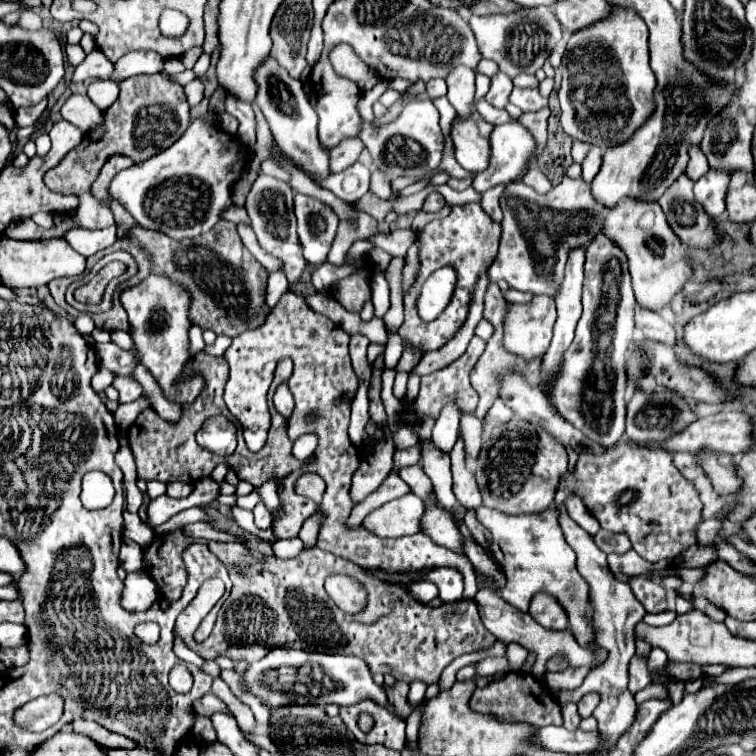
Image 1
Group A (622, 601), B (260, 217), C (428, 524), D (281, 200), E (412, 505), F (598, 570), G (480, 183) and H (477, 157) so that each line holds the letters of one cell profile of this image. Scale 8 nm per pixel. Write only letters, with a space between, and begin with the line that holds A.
A F
B D
C
E
G
H

